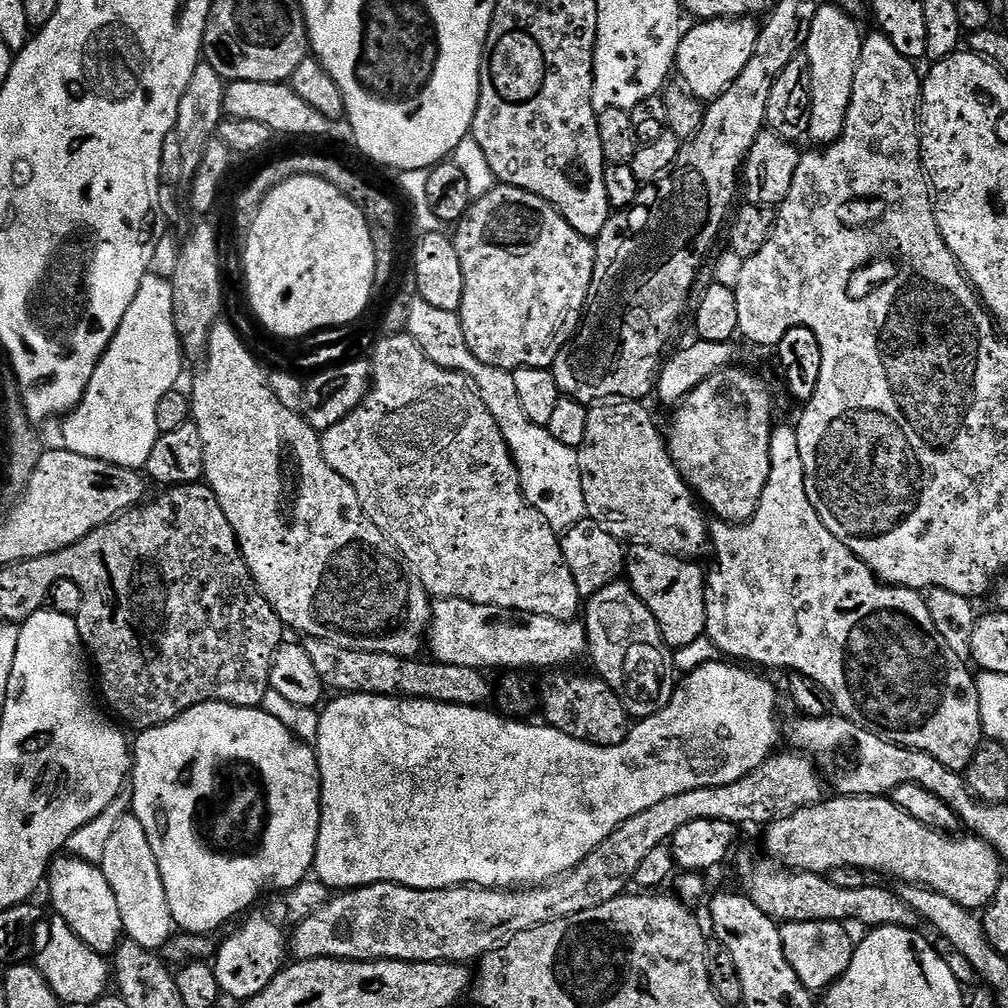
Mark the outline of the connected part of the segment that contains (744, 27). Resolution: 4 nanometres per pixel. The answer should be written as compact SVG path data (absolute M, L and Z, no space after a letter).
M737 18L735 20L705 20L696 22L685 31L680 39L676 55L675 71L680 72L683 87L691 92L701 102L711 102L716 99L732 83L742 70L746 70L746 62L754 54L754 46L760 37L760 28L752 18Z

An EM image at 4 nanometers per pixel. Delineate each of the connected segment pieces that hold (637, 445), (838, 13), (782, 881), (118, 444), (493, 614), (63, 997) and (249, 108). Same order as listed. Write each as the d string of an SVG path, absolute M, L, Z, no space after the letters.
M617 398L611 402L597 402L588 408L586 438L578 450L587 519L598 522L602 530L614 534L614 538L629 545L644 544L647 548L657 548L659 552L671 556L696 558L703 548L709 547L709 521L704 521L705 513L697 497L680 477L676 463L668 455L665 437L656 429L651 414L644 406L639 400Z
M831 2L821 3L820 8L814 14L806 55L810 66L810 103L808 106L808 134L807 139L813 140L813 145L827 146L832 144L846 126L846 114L850 110L850 94L854 94L854 74L858 74L858 58L862 58L862 46L864 36L853 17L848 16L840 8L836 8Z
M769 859L744 860L740 864L740 884L743 895L748 896L770 919L780 924L790 922L834 922L857 920L868 929L898 926L915 929L921 923L920 916L906 902L902 902L897 891L879 888L869 882L862 890L845 890L834 886L827 875L818 872L797 872L777 866Z
M149 272L143 276L142 282L139 284L138 293L134 296L134 301L131 302L130 309L126 310L125 317L122 318L122 325L118 328L118 334L110 341L102 358L96 364L94 374L92 374L90 378L90 385L87 386L86 394L76 407L73 408L72 412L63 419L65 422L62 426L62 446L70 450L71 453L81 454L83 457L98 458L100 461L108 461L112 465L122 466L123 468L145 469L148 465L150 453L154 448L154 442L157 441L159 436L156 426L156 411L158 405L166 392L177 387L179 383L177 381L182 374L182 364L184 360L186 361L186 356L183 351L183 344L180 336L177 334L173 320L173 286L165 275L162 277L155 274L155 272Z
M445 596L437 599L432 605L432 622L428 626L428 635L426 637L426 648L435 659L442 664L453 664L454 666L470 666L471 668L479 668L481 670L489 670L488 668L552 668L548 670L560 670L563 664L571 662L575 656L584 656L588 646L588 635L584 629L583 623L579 619L575 620L559 620L558 618L550 618L542 614L527 614L523 619L513 617L507 611L501 610L491 604L475 604L473 600L463 600L457 596Z
M56 918L53 921L48 928L48 941L45 944L43 941L42 947L35 957L35 966L42 974L42 978L46 978L50 990L54 990L61 1005L84 1004L84 1006L91 1006L109 991L109 961L94 950L90 950L90 946L86 946L86 942L82 942L82 938L78 938L78 934L74 934L74 930L70 930L70 926L66 926L64 920Z
M233 80L224 90L224 114L233 120L262 122L270 126L273 134L280 132L284 136L328 136L334 128L334 122L326 114L318 114L314 106L294 94L291 83L285 82L246 82Z

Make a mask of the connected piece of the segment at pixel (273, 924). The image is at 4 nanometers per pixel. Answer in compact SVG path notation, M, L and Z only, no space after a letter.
M249 915L244 925L237 932L232 932L217 947L212 969L218 978L218 986L225 997L233 996L240 1002L254 998L254 994L262 994L266 986L285 967L286 932L277 921L268 919L267 915Z

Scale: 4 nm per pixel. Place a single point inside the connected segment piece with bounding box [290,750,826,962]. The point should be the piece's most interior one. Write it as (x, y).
(378, 921)

